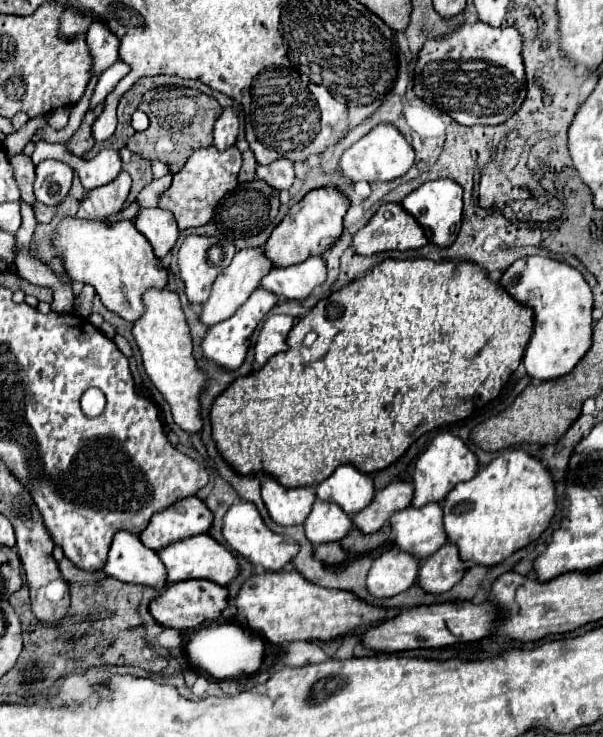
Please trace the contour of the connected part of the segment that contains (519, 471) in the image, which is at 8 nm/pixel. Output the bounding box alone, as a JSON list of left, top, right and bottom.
[442,450,556,566]

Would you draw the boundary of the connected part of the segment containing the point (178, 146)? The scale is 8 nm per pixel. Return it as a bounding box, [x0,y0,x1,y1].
[126,86,222,174]

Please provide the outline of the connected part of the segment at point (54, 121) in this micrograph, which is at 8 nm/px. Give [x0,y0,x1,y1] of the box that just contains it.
[48,107,70,130]

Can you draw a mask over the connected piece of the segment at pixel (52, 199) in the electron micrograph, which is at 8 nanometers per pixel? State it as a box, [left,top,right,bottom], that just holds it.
[34,160,74,206]

